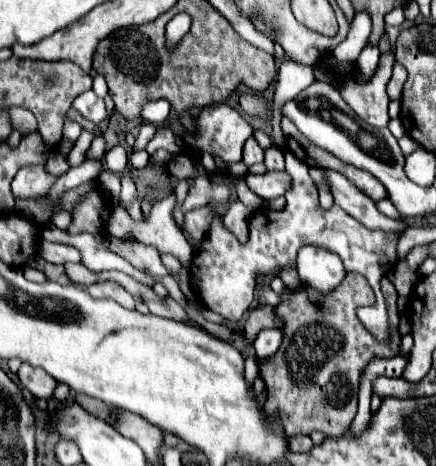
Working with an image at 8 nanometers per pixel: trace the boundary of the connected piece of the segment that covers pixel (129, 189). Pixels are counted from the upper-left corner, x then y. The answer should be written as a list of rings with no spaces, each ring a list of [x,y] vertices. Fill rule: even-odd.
[[[124,172],[120,180],[122,180],[122,194],[120,194],[120,198],[122,198],[122,200],[132,200],[132,198],[134,198],[134,194],[136,194],[134,180],[130,178],[130,174],[128,174],[128,172]]]

